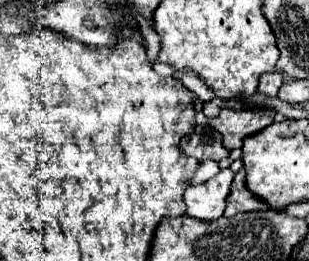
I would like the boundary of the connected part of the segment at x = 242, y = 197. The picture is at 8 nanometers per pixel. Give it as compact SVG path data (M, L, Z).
M240 169L234 175L224 217L234 217L236 213L242 213L242 211L266 211L266 209L268 209L268 205L262 203L260 199L252 197L252 193L246 189L246 171Z

